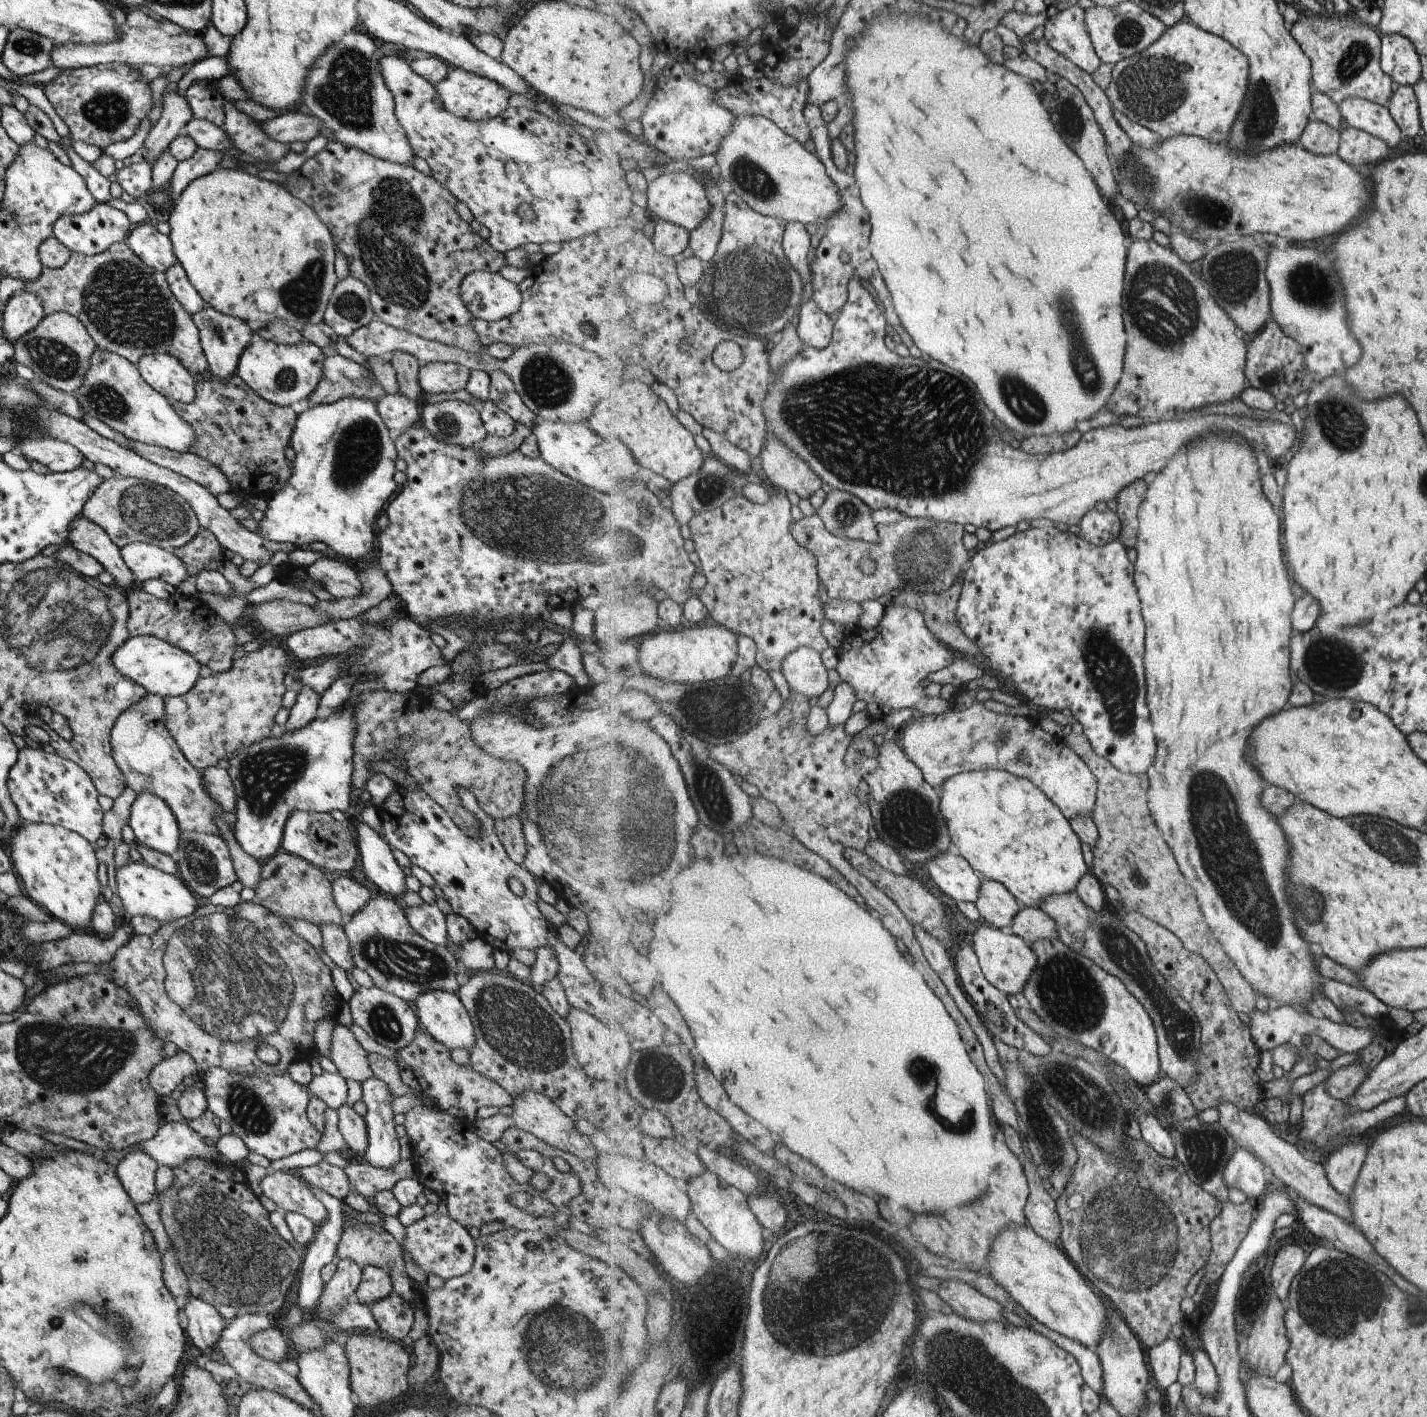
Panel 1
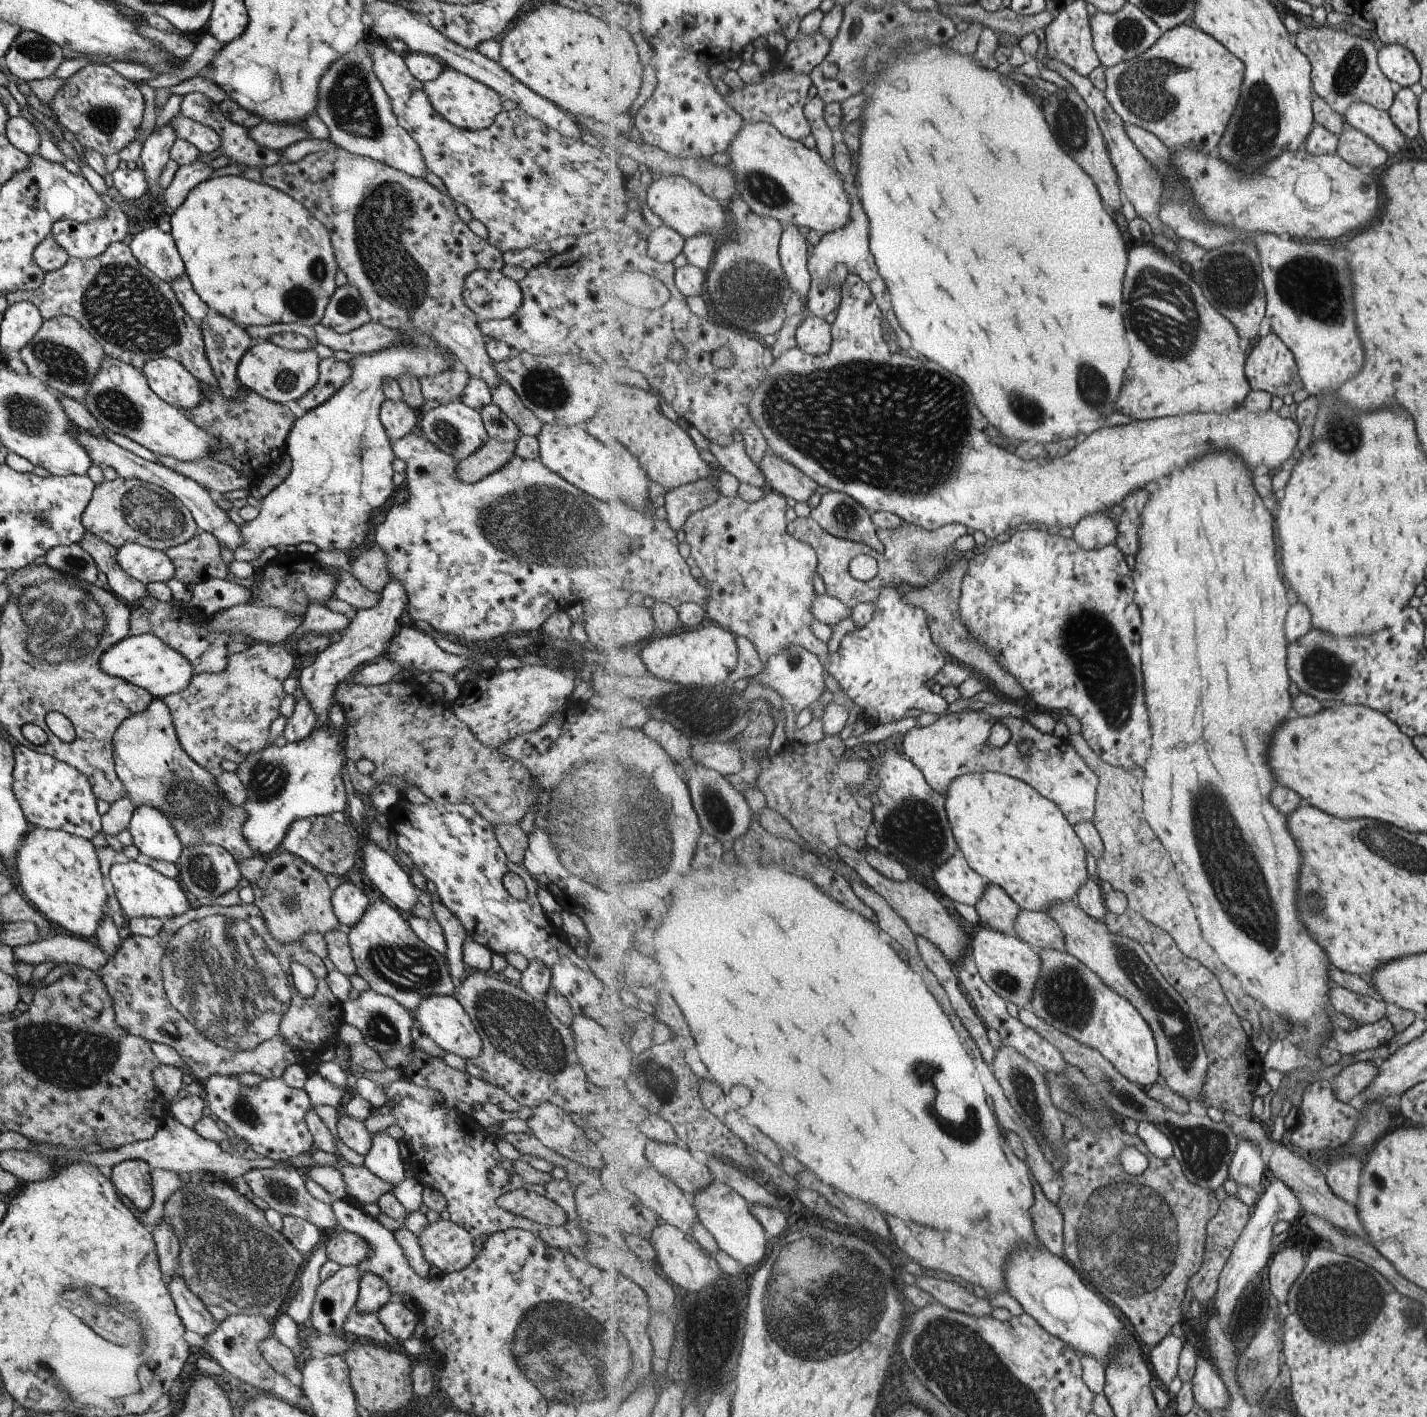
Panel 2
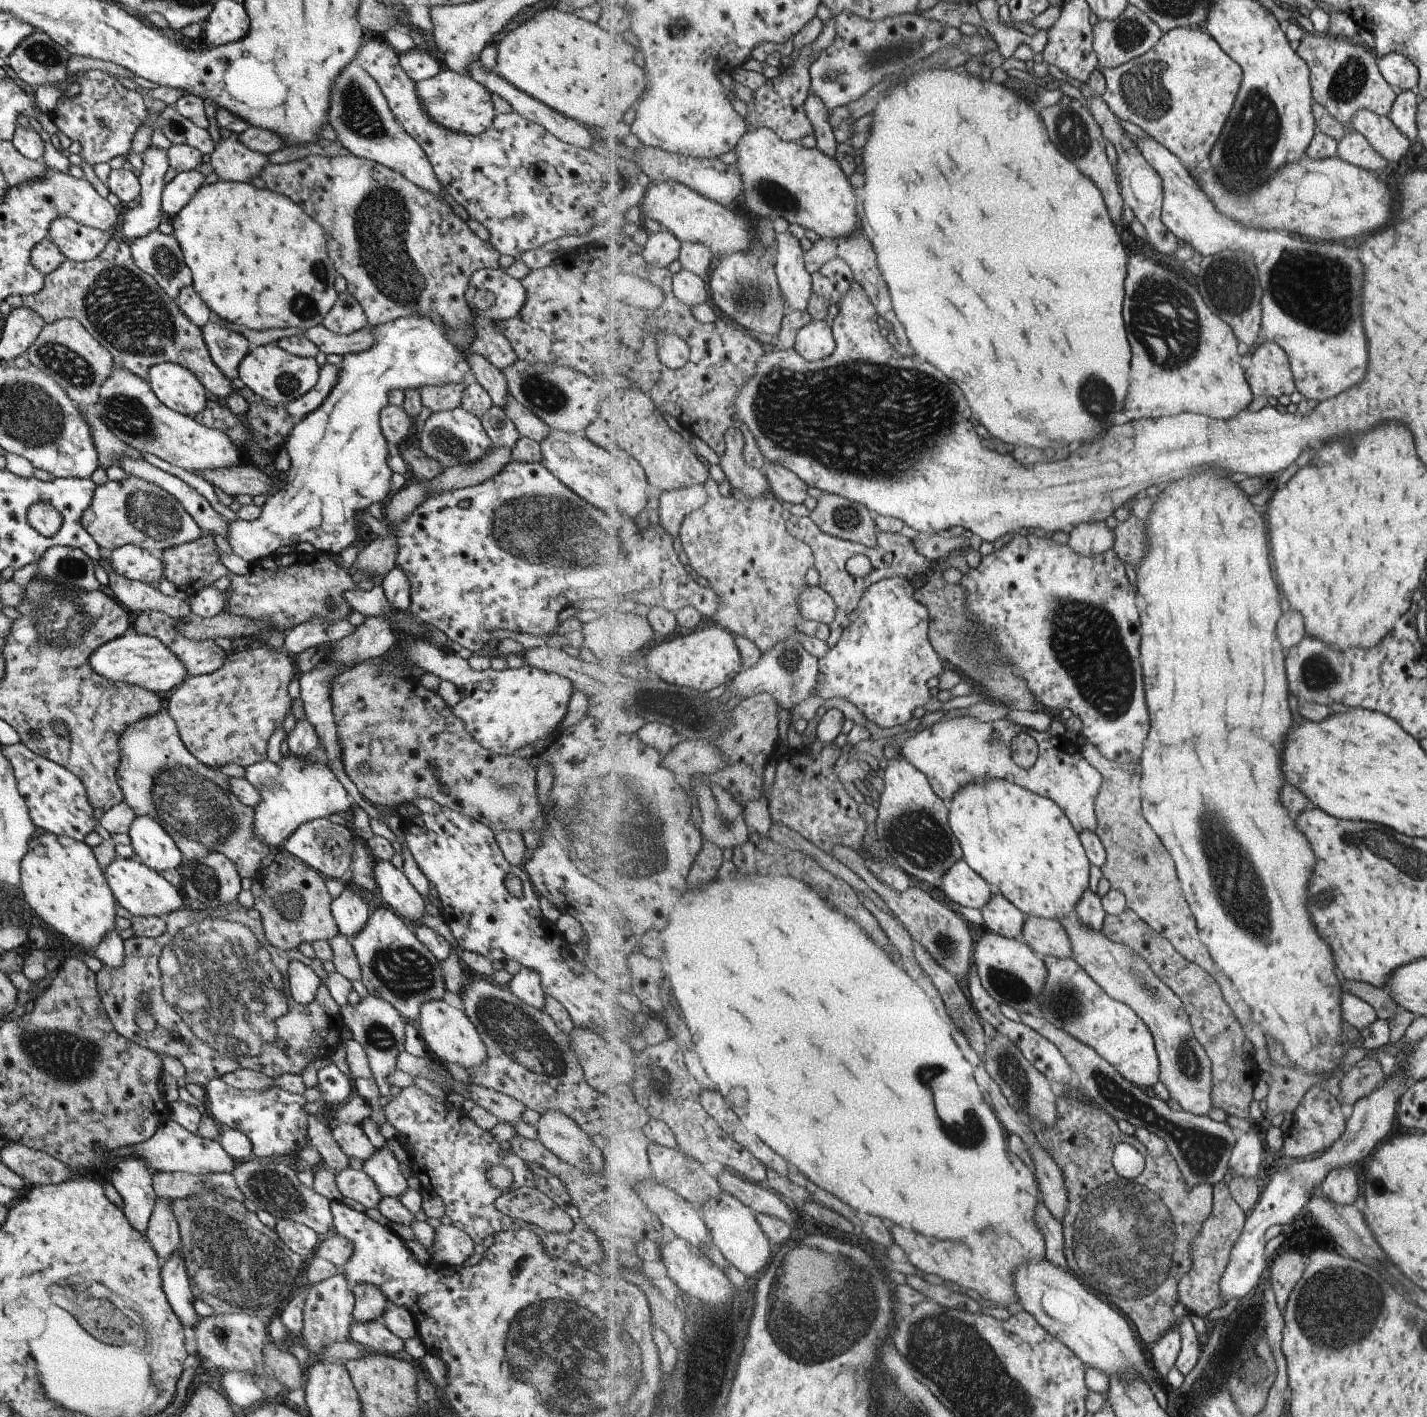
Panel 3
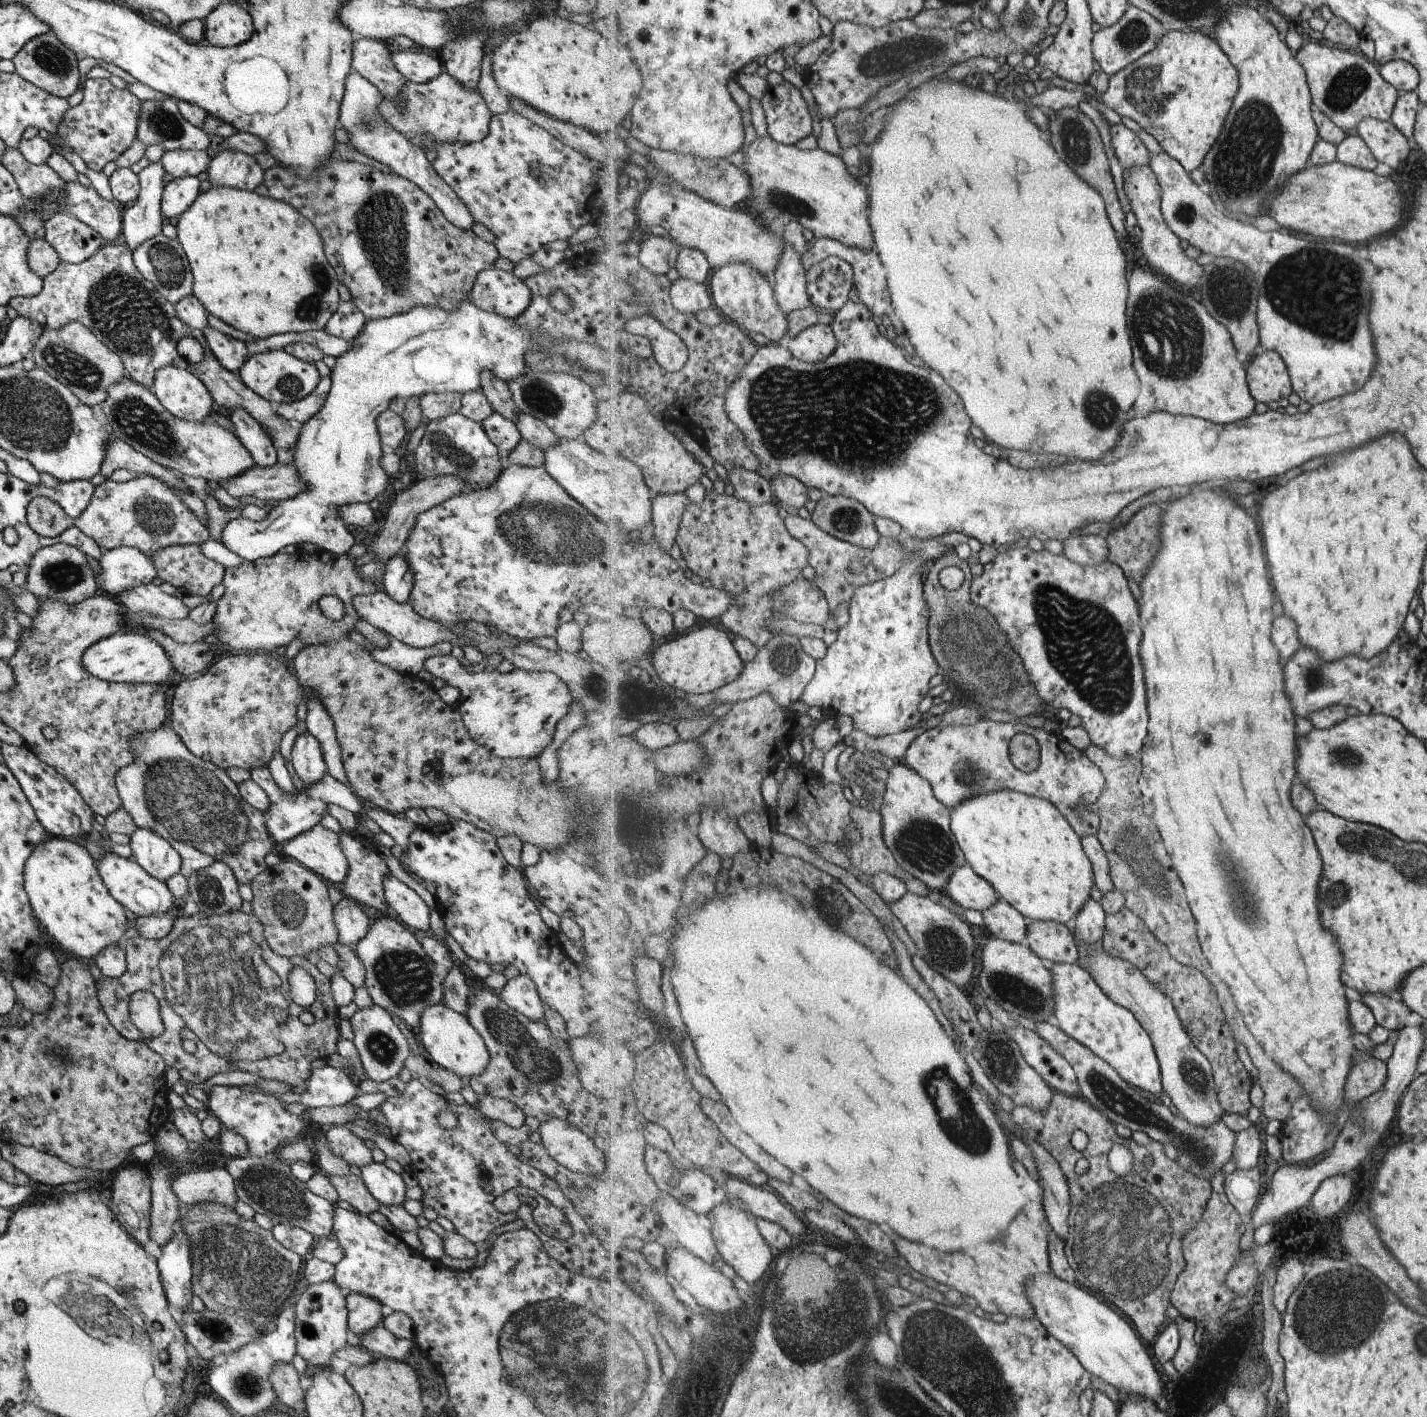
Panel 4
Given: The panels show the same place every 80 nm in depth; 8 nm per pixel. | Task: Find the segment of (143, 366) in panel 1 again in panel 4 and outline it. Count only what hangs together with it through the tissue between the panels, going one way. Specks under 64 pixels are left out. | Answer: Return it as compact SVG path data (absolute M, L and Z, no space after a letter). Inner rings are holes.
M164 366L154 374L153 386L149 389L155 399L160 402L167 412L180 419L193 422L203 422L211 414L211 395L203 383L188 370L178 369L176 366Z

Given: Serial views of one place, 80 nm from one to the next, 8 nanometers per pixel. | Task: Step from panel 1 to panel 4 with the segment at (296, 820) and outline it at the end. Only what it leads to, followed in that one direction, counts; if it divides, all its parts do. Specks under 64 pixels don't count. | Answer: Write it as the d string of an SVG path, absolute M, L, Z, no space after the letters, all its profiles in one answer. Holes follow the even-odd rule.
M318 823L311 830L285 841L283 854L320 876L327 884L339 886L347 875L347 862L337 838L337 833Z

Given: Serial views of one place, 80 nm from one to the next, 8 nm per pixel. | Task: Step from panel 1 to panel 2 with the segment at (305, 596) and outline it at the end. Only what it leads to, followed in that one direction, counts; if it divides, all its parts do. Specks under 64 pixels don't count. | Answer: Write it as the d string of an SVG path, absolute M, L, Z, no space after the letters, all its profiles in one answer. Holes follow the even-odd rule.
M212 578L198 582L192 590L189 606L213 616L227 610L233 605L249 603L252 594L247 587L237 585L233 581ZM314 600L307 602L301 624L287 636L284 643L294 647L295 640L305 632L315 634L337 634L348 625L349 619L343 614L332 612L326 606Z

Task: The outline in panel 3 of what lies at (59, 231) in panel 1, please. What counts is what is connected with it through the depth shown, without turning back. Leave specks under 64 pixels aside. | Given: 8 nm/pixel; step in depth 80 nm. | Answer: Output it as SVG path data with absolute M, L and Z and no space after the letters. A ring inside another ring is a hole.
M57 217L48 226L47 238L55 243L65 259L83 262L95 258L111 237L117 238L119 226L120 221L113 232L104 231L67 217Z

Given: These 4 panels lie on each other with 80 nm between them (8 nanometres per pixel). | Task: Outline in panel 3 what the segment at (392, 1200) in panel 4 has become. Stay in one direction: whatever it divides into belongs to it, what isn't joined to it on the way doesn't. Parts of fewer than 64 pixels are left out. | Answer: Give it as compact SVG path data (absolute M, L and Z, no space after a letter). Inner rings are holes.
M382 1145L363 1161L362 1169L383 1197L397 1197L408 1187L399 1171L399 1163L393 1155L392 1146Z

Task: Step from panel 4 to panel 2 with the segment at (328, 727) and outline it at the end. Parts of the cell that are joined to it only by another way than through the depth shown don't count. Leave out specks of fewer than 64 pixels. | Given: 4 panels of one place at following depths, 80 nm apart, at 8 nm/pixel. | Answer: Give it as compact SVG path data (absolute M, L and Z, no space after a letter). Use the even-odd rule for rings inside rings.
M394 580L387 581L380 592L378 603L368 609L355 610L355 615L350 618L339 638L332 640L323 652L315 654L313 663L299 672L297 683L303 697L309 701L311 710L316 714L317 724L331 725L325 711L328 712L333 705L334 691L338 683L341 683L359 666L378 660L383 655L389 639L405 619L407 601L402 584Z

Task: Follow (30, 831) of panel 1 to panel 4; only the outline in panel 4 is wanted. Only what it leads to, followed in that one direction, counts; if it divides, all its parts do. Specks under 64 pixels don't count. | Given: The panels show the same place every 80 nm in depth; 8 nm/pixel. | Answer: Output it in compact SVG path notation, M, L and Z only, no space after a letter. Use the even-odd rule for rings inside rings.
M47 835L39 846L35 846L23 866L23 889L37 923L45 928L49 936L53 937L59 948L83 962L93 962L93 958L101 950L105 950L105 946L117 946L117 942L120 942L128 928L125 908L109 895L97 874L95 861L78 843Z

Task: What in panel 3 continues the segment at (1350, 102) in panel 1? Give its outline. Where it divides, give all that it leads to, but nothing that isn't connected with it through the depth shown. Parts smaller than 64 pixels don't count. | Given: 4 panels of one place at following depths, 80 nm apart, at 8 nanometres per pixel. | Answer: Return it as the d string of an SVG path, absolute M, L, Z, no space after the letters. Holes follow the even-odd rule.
M1359 109L1351 123L1354 130L1364 134L1388 161L1401 160L1411 148L1411 139L1403 134L1387 115L1380 115L1369 109Z

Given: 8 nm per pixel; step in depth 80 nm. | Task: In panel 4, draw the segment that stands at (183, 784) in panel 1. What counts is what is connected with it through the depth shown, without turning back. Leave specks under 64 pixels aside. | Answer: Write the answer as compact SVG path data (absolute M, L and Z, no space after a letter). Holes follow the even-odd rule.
M169 725L137 734L131 738L130 746L133 762L118 770L114 784L121 807L129 814L134 826L159 834L159 838L179 854L179 873L183 877L211 866L211 862L223 862L229 866L238 885L250 886L253 878L266 870L264 857L273 846L265 830L263 813L239 797L235 782L229 781L225 771L190 754Z

